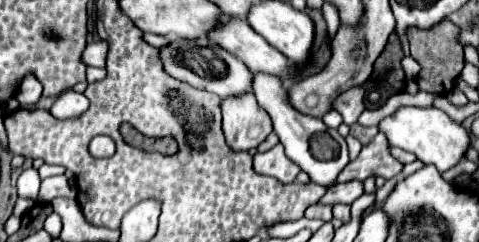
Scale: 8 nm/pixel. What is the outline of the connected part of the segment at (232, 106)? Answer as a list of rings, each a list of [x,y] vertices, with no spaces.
[[[254,95],[228,97],[222,101],[222,129],[234,151],[250,151],[272,133],[270,115],[256,103]]]

